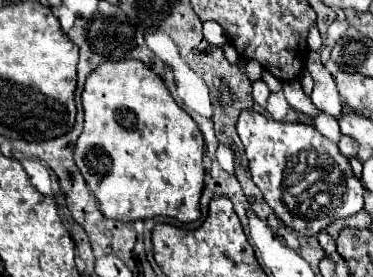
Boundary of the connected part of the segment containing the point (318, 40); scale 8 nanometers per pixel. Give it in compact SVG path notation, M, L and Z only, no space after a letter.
M316 24L309 28L307 42L310 50L319 52L322 49L322 38Z

